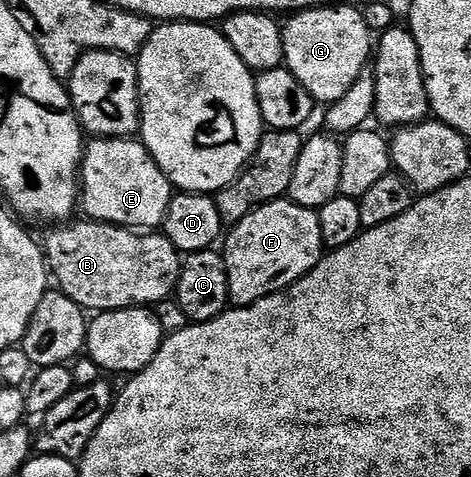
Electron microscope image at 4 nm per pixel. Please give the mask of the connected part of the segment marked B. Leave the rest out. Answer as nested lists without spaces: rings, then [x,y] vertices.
[[[92,220],[77,221],[54,225],[45,242],[43,238],[43,249],[58,289],[69,299],[75,300],[83,310],[98,314],[127,307],[155,306],[155,303],[163,301],[176,291],[183,254],[164,233],[138,232],[133,228]]]

